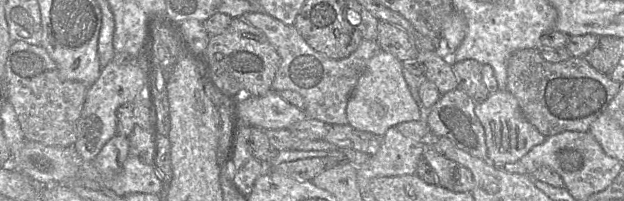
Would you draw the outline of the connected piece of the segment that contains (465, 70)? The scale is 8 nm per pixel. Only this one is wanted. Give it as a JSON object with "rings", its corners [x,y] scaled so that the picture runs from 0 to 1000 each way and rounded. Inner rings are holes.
{"rings":[[[748,294],[726,323],[734,438],[745,458],[763,517],[776,502],[785,463],[772,393],[772,318]]]}

